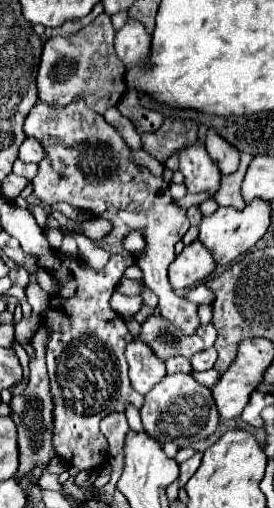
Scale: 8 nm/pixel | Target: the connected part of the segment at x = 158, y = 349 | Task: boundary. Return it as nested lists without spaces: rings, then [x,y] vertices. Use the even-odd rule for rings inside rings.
[[[151,314],[143,322],[141,334],[137,336],[137,340],[147,344],[155,352],[155,356],[161,358],[163,362],[173,356],[191,358],[195,352],[211,348],[215,338],[217,338],[217,330],[211,324],[207,326],[201,324],[195,334],[183,336],[183,332],[161,314]]]

